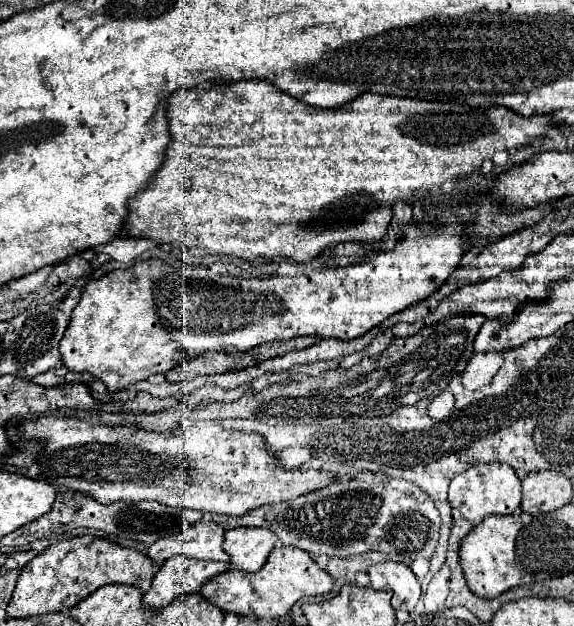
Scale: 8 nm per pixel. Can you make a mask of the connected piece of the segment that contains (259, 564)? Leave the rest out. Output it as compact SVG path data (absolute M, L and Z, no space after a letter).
M233 528L225 532L223 550L229 552L233 568L259 572L275 548L277 536L267 528Z

